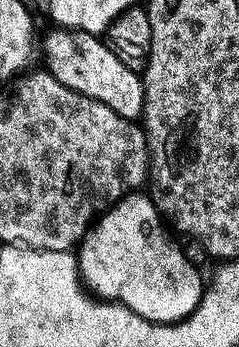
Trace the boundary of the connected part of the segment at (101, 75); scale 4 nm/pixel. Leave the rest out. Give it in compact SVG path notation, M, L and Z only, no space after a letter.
M55 29L52 32L47 39L46 66L50 74L61 81L61 85L85 97L93 97L93 101L101 101L101 105L109 105L109 109L121 117L132 121L142 120L145 109L143 80L138 70L135 72L133 68L127 67L122 54L114 55L103 44L102 38L85 35L82 31Z

